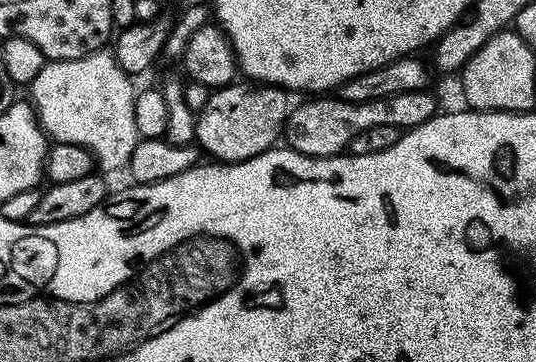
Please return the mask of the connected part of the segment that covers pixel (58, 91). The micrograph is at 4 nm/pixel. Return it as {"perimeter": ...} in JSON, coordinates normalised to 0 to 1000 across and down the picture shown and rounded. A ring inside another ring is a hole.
{"perimeter":[[[190,133],[147,166],[86,169],[58,232],[58,290],[99,392],[147,398],[162,409],[190,472],[231,472],[259,390],[252,354],[248,227],[243,204],[222,188],[209,144]]]}

